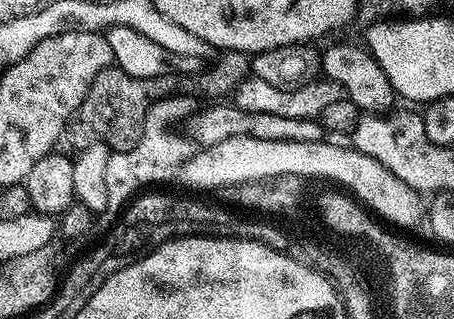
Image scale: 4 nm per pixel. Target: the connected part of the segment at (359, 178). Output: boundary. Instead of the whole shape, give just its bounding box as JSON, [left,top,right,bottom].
[178,136,425,228]

